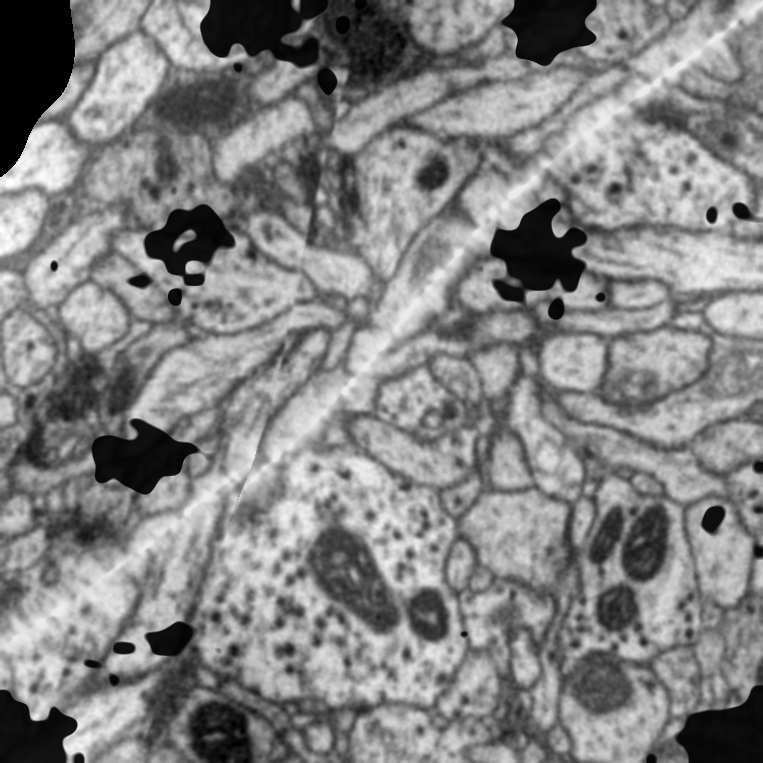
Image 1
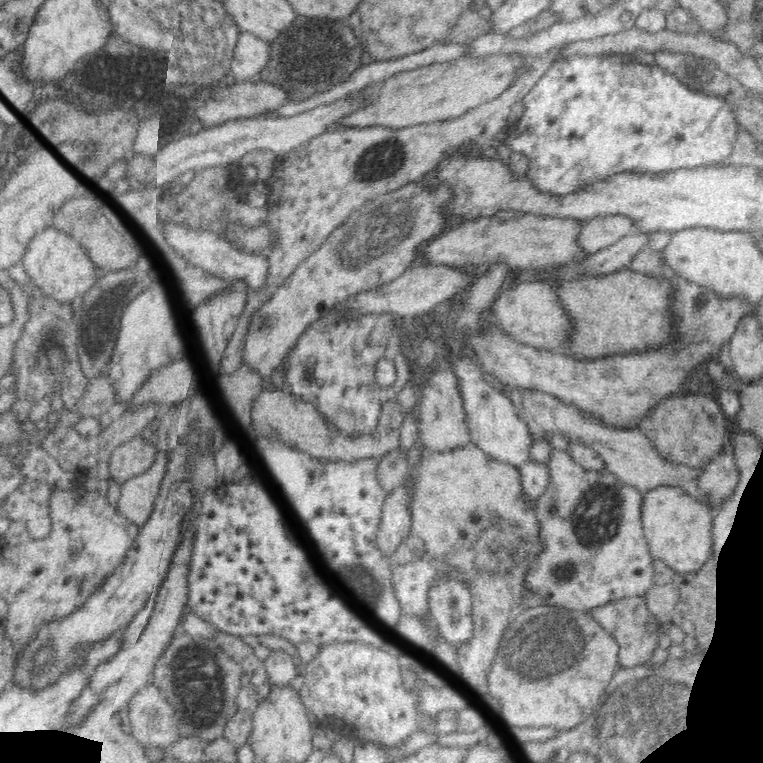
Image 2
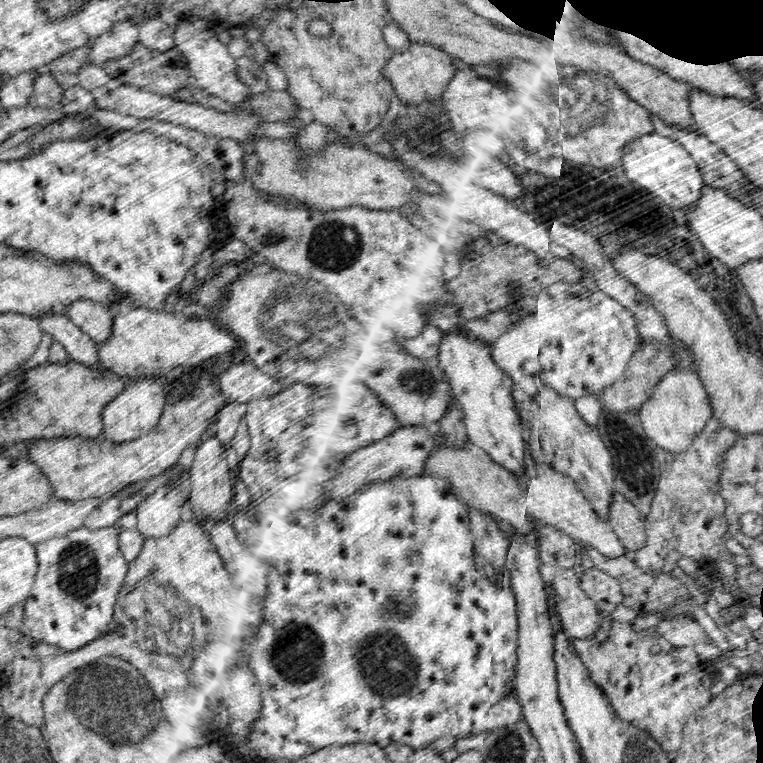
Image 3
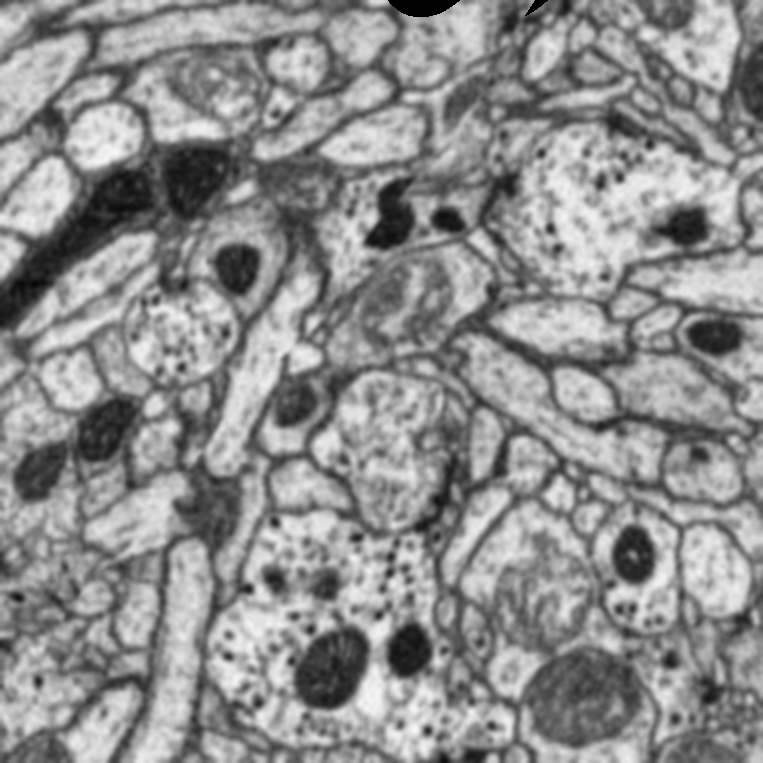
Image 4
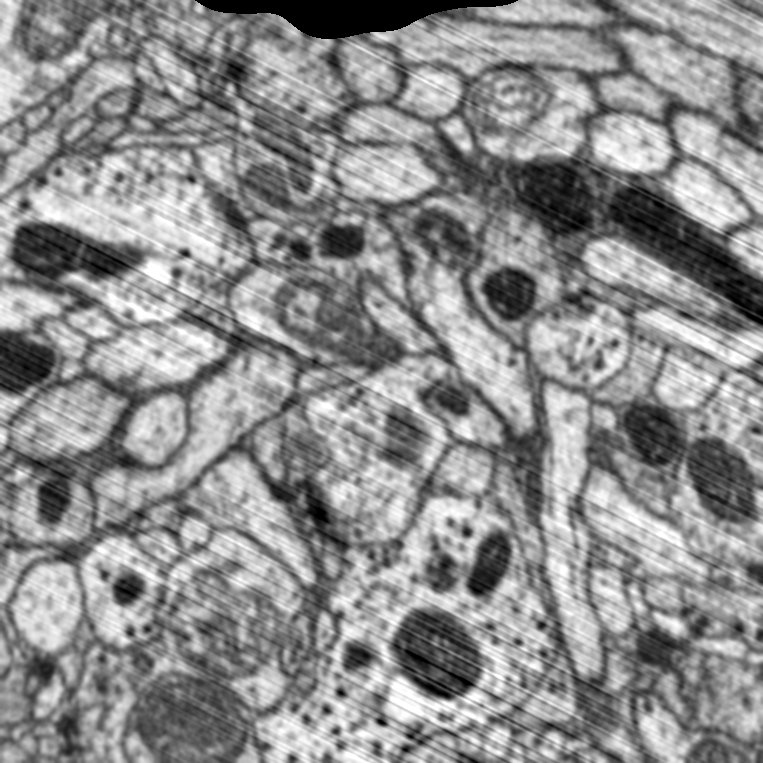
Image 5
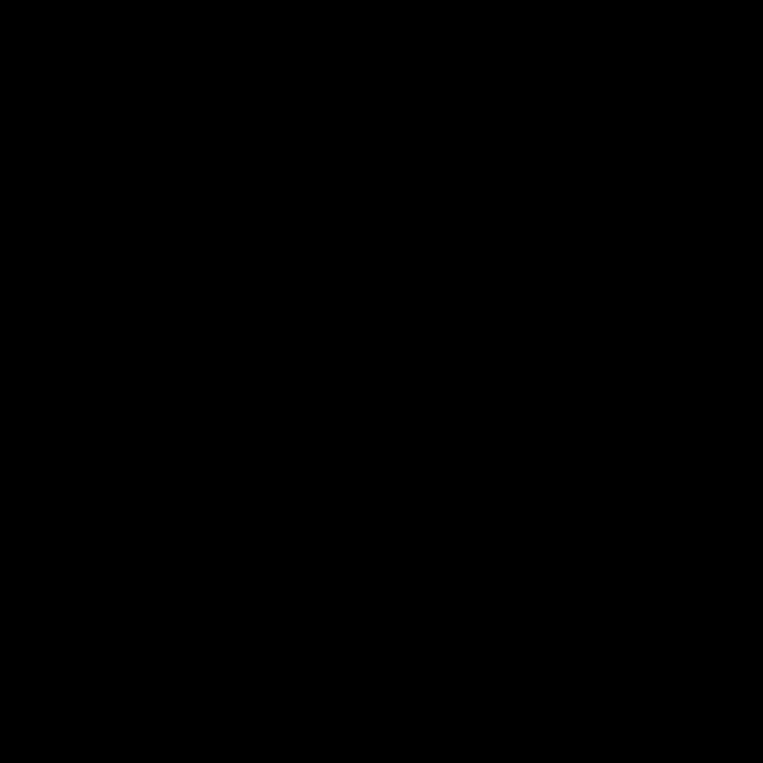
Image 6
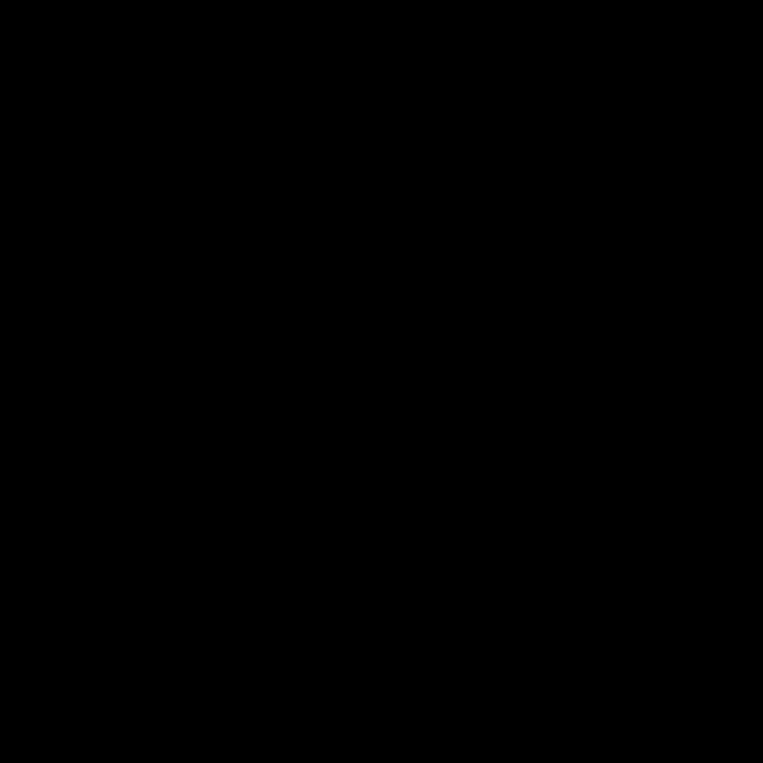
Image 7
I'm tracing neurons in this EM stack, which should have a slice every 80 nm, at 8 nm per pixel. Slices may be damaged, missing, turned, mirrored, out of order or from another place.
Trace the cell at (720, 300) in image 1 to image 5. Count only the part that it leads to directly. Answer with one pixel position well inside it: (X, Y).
(1, 375)

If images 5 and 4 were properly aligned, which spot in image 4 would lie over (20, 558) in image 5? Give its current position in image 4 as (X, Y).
(737, 519)

